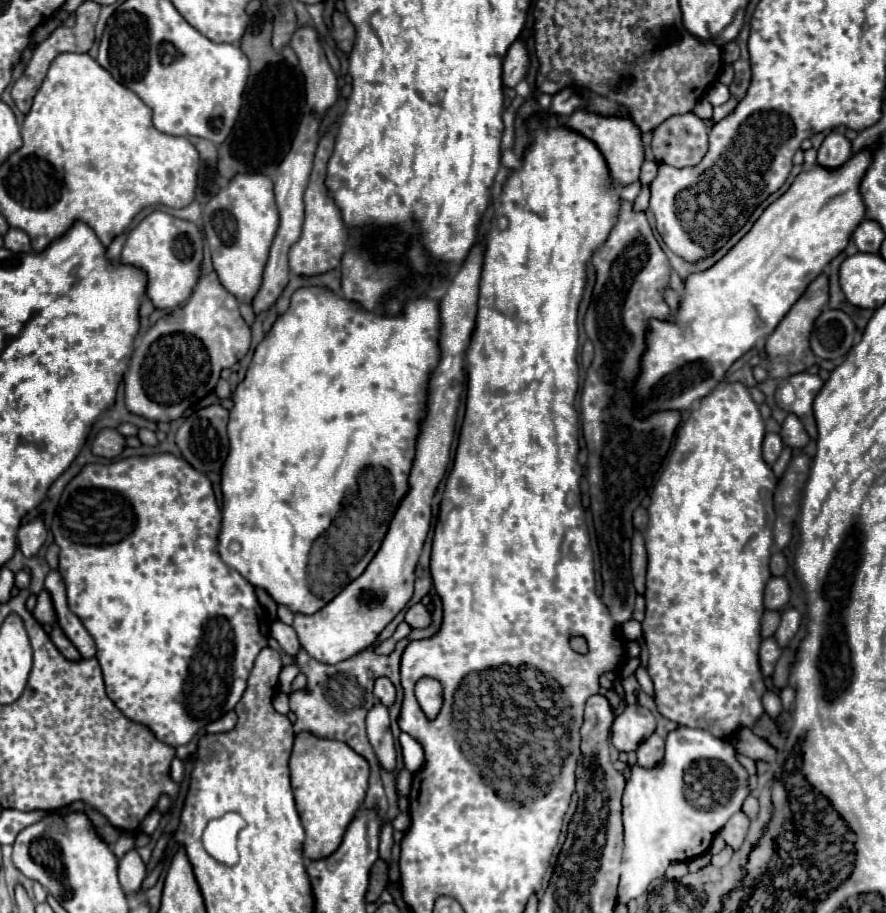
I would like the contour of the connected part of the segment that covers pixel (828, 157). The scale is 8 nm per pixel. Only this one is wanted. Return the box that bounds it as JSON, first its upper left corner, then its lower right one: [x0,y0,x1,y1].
[817,133,851,169]

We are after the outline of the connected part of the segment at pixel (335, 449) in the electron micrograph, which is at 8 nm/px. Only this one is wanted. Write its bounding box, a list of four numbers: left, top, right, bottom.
[219,287,439,615]

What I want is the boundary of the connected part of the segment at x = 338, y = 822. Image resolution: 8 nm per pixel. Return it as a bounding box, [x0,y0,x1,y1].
[289,733,369,859]

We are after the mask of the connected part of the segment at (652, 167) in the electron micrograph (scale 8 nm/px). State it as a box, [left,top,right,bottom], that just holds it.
[641,161,657,183]

